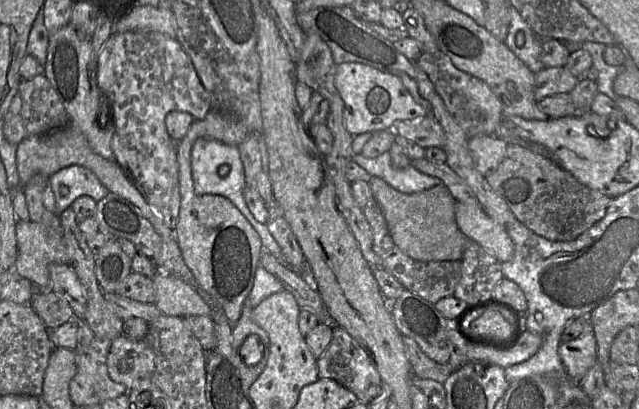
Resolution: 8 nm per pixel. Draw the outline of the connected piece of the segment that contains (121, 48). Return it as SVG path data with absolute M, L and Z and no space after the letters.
M138 30L112 34L96 57L96 81L114 120L111 148L115 161L165 224L175 231L180 208L177 143L168 135L165 118L170 112L180 111L189 113L194 120L203 120L211 110L209 95L190 58L177 39L160 32Z

